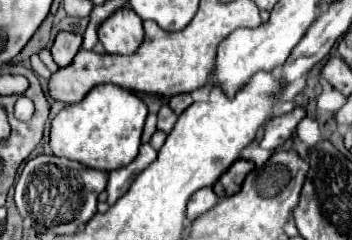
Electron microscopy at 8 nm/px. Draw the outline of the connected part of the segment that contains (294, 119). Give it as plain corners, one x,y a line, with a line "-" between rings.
294,107
290,113
270,119
264,127
264,137
260,141
260,147
276,149
276,147
284,145
288,141
288,137
292,137
292,133
296,131
296,125
304,117
306,117
306,109
304,107

